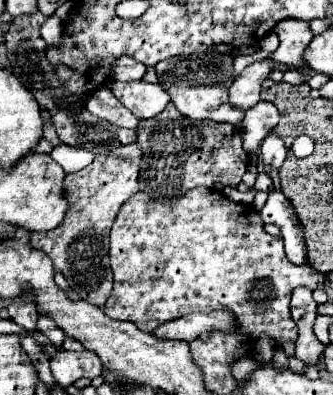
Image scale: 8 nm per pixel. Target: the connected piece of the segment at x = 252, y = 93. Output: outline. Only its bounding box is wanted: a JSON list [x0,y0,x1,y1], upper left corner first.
[229,59,273,111]

